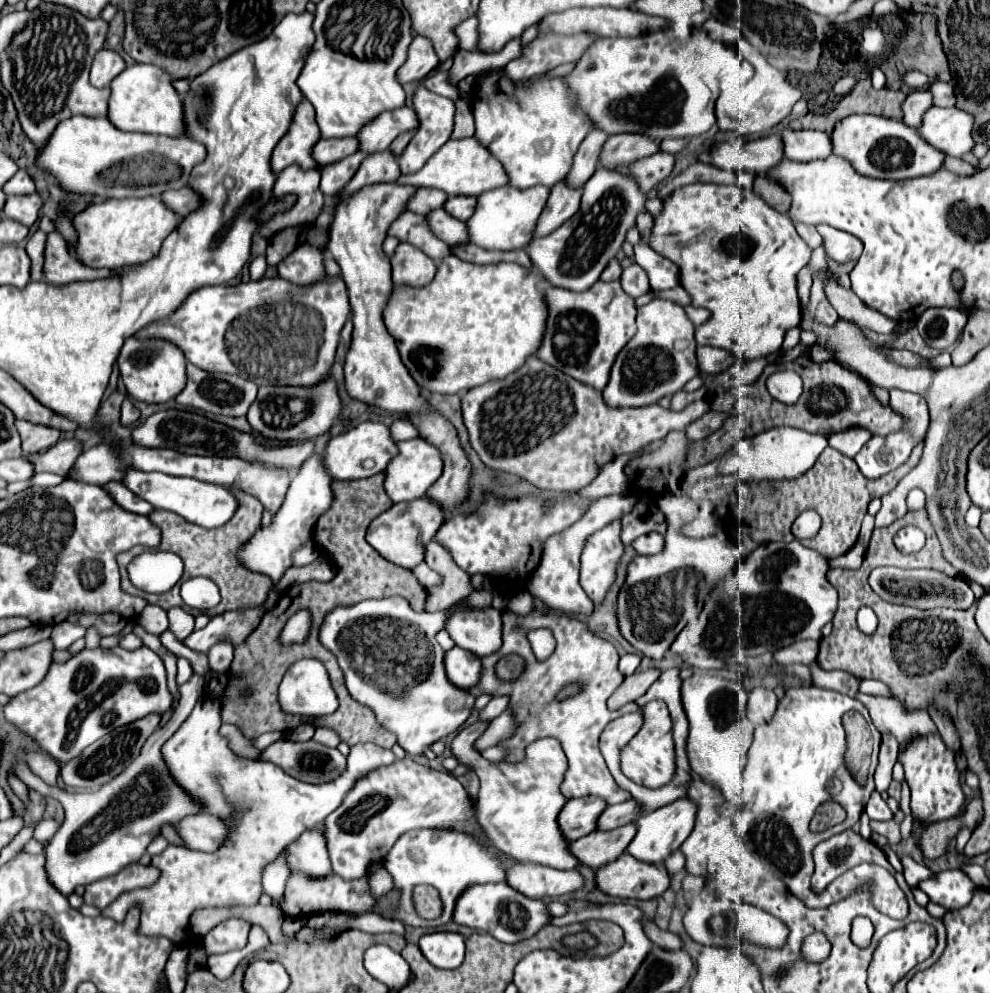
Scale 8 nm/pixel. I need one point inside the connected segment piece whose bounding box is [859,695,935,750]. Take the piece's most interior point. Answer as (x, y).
(891, 715)

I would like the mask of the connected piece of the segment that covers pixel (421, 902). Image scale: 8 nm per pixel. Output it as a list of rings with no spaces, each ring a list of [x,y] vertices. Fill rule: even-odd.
[[[419,885],[413,891],[413,899],[415,899],[415,907],[419,911],[421,917],[425,919],[437,919],[443,913],[443,903],[439,897],[439,891],[431,885]]]

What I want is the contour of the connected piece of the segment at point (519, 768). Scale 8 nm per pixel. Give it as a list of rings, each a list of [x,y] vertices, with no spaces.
[[[487,721],[465,727],[451,743],[453,755],[471,765],[481,781],[481,801],[477,799],[475,819],[497,849],[515,857],[521,863],[537,863],[555,869],[577,869],[581,863],[571,853],[569,841],[561,835],[557,825],[557,815],[567,801],[559,791],[559,781],[567,769],[567,757],[555,739],[535,741],[535,771],[529,771],[521,763],[509,761],[487,761],[473,749],[473,743],[489,727]]]

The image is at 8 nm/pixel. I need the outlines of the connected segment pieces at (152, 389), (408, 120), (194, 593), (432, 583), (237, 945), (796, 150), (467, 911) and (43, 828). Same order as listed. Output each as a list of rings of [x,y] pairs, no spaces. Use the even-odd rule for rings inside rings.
[[[129,337],[117,357],[121,379],[127,387],[127,393],[145,403],[165,403],[173,399],[181,389],[185,379],[185,357],[167,341],[137,341]]]
[[[399,107],[395,111],[387,111],[375,117],[375,121],[371,121],[371,125],[367,125],[367,129],[363,129],[357,139],[363,145],[363,151],[377,153],[387,149],[391,141],[395,141],[401,133],[407,131],[415,133],[417,127],[419,127],[419,119],[415,109]]]
[[[195,577],[189,581],[183,581],[181,585],[181,597],[189,607],[207,611],[219,603],[219,587],[207,579],[207,577]]]
[[[425,563],[419,567],[419,569],[415,569],[413,571],[415,573],[415,577],[417,577],[417,581],[423,585],[423,587],[439,587],[441,583],[443,583],[443,577],[439,575],[439,573],[435,573],[435,571],[431,571]]]
[[[227,919],[227,921],[219,923],[203,937],[205,955],[243,949],[247,945],[249,927],[251,927],[251,923],[243,921],[243,919]]]
[[[783,131],[785,157],[797,163],[809,163],[815,159],[825,159],[833,153],[831,135],[823,131]]]
[[[491,883],[491,885],[479,885],[475,889],[469,889],[469,893],[463,893],[459,899],[459,905],[455,907],[453,921],[459,925],[483,929],[495,939],[503,943],[519,943],[527,937],[533,937],[539,929],[551,923],[551,915],[547,911],[547,905],[541,899],[531,899],[513,889],[507,883]]]
[[[45,819],[45,821],[41,821],[41,823],[37,825],[33,837],[35,837],[37,841],[41,841],[41,843],[49,843],[51,837],[53,837],[57,831],[59,831],[59,823],[53,821],[53,819]]]

